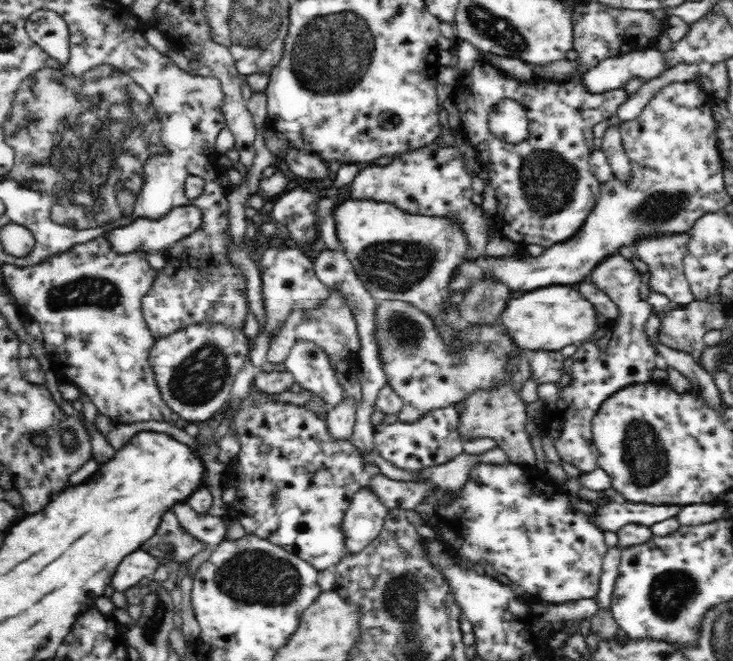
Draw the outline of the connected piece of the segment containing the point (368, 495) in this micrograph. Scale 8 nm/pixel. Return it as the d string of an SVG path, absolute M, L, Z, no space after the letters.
M368 485L360 487L343 518L345 553L357 553L369 545L380 534L388 511Z

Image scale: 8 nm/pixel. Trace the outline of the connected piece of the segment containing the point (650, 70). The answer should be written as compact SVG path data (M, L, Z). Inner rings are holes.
M651 47L648 50L601 60L584 74L584 87L590 93L603 93L624 87L632 78L652 80L665 70L664 52Z

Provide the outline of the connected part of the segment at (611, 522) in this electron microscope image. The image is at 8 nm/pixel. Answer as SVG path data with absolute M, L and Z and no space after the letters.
M606 502L604 506L598 506L596 508L596 516L590 516L590 520L603 531L616 532L621 526L627 524L637 524L650 526L651 524L656 524L656 522L660 522L677 515L677 512L680 510L680 505L664 505L660 504L644 504L644 502L638 502L638 504L634 504L634 502Z

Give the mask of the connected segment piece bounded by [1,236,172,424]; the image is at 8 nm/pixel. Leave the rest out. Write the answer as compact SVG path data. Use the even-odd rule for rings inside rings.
M107 237L72 245L68 250L52 254L35 265L18 267L14 263L1 266L3 281L10 297L20 310L26 311L39 324L42 342L58 381L73 383L86 393L98 412L121 424L132 422L169 422L172 409L160 394L150 362L156 337L144 319L143 299L151 289L157 270L150 267L144 251L118 253Z

